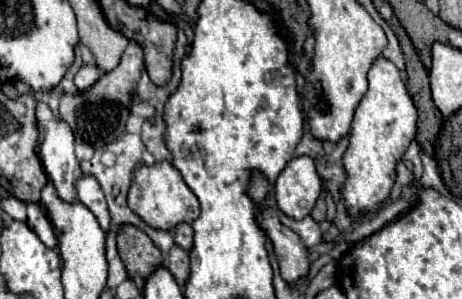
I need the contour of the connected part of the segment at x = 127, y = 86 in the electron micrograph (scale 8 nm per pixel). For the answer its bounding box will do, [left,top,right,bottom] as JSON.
[59,42,145,148]

